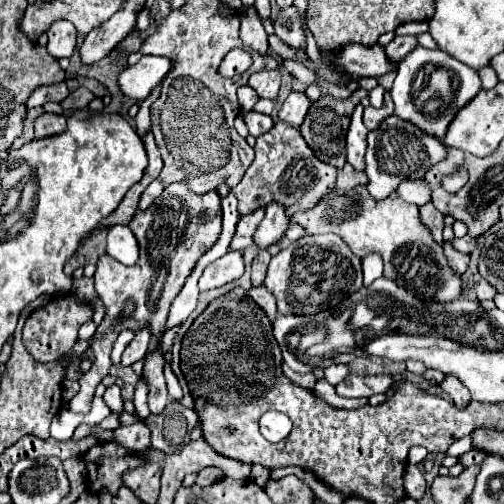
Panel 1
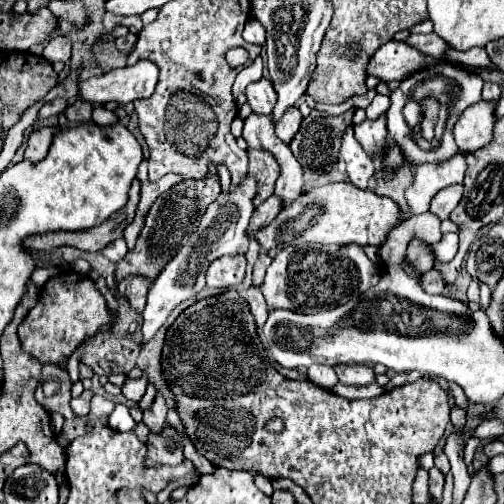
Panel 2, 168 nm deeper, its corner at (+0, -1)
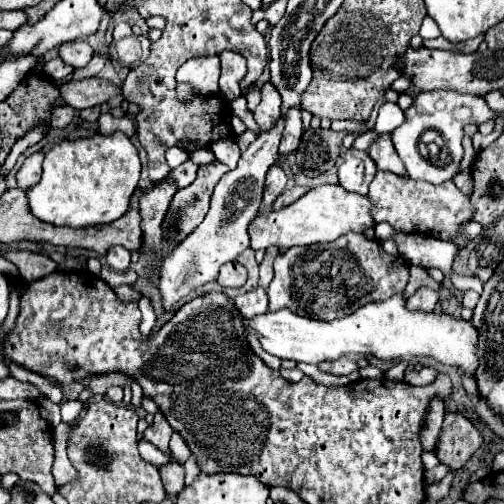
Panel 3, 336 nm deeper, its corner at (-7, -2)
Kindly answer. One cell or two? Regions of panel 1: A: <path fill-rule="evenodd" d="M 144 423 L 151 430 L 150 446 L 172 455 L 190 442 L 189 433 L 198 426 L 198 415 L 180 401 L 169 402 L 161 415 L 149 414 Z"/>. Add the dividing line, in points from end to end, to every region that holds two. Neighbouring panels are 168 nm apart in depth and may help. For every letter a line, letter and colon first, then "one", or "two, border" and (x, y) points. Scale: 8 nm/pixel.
A: one

